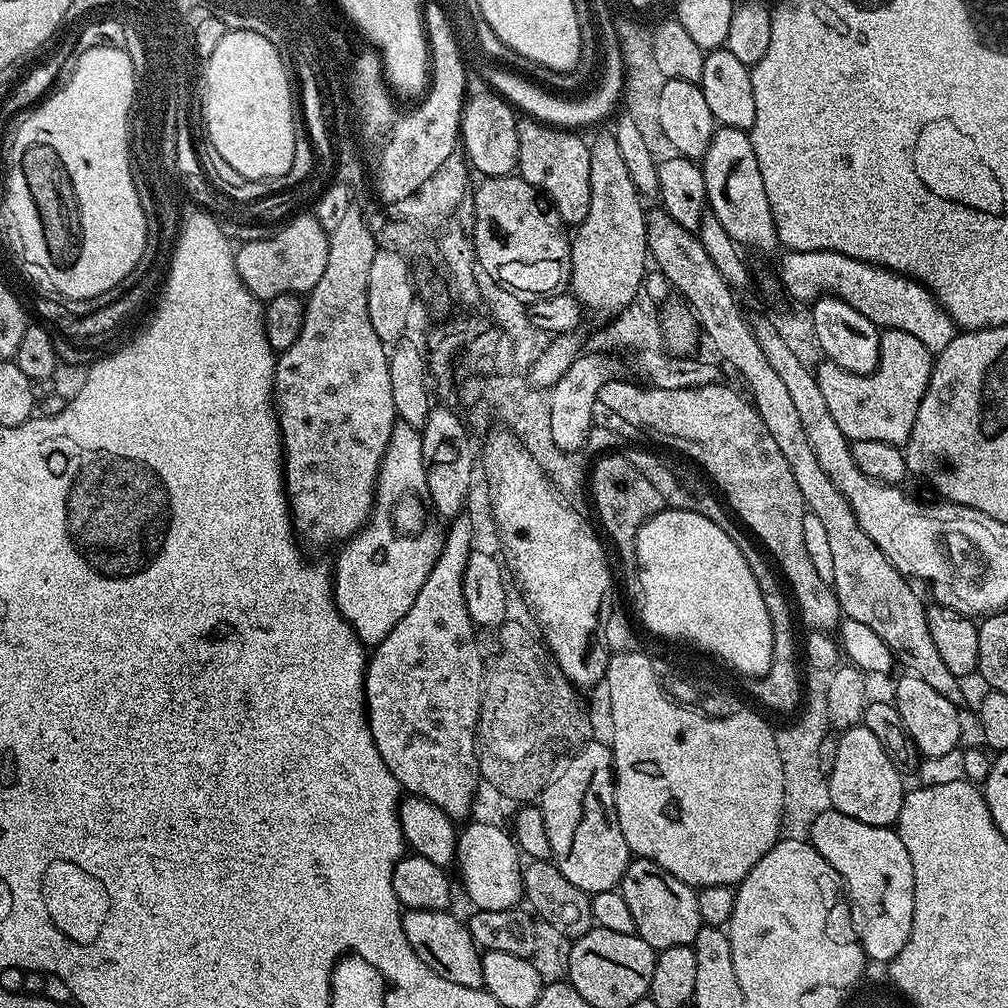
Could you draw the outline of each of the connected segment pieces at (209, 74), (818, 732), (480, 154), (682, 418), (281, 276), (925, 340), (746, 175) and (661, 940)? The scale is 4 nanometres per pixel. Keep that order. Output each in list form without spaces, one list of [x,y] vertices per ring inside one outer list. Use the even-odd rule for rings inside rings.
[[[250,30],[226,32],[204,68],[202,90],[203,86],[204,124],[208,127],[206,140],[218,156],[246,179],[270,180],[287,174],[296,154],[294,122],[291,120],[294,100],[290,96],[290,83],[286,82],[279,51],[271,42]]]
[[[809,669],[806,680],[806,703],[800,717],[785,728],[777,727],[776,745],[778,758],[782,758],[782,782],[784,783],[784,805],[780,815],[780,835],[785,840],[808,840],[812,835],[814,818],[832,808],[828,777],[821,771],[818,762],[818,746],[826,735],[826,690],[828,672],[824,669]]]
[[[485,90],[476,95],[464,105],[464,112],[460,116],[460,139],[465,157],[473,169],[481,173],[481,177],[510,176],[517,171],[516,159],[518,158],[518,130],[516,129],[517,113],[503,97],[491,90]]]
[[[613,378],[606,381],[598,390],[596,399],[614,414],[618,414],[618,418],[622,418],[622,422],[629,429],[637,428],[638,431],[645,432],[650,439],[657,440],[658,443],[665,444],[666,447],[673,448],[684,456],[689,456],[696,464],[701,464],[705,474],[716,483],[715,491],[726,501],[731,515],[759,541],[763,551],[774,561],[794,601],[794,608],[799,619],[801,621],[804,619],[809,629],[820,629],[831,633],[842,619],[840,603],[826,577],[818,574],[814,561],[810,559],[810,554],[806,550],[806,534],[804,533],[806,509],[802,490],[798,490],[798,482],[794,482],[794,474],[790,474],[790,466],[786,458],[782,458],[782,450],[778,450],[778,442],[770,438],[751,399],[744,394],[739,396],[734,389],[727,388],[727,383],[724,382],[686,390],[662,390],[636,384]]]
[[[293,215],[287,223],[277,227],[268,240],[241,243],[235,249],[240,280],[261,302],[287,292],[307,294],[318,278],[322,278],[322,270],[326,270],[329,233],[316,221],[315,215],[304,215]]]
[[[830,250],[785,251],[783,255],[778,280],[784,288],[788,287],[796,302],[811,302],[825,294],[837,296],[842,302],[854,306],[858,314],[870,318],[877,328],[906,330],[906,334],[914,334],[914,338],[934,354],[946,350],[953,336],[957,335],[958,329],[945,314],[944,307],[936,303],[936,297],[919,280]]]
[[[717,127],[708,140],[708,148],[702,157],[702,167],[708,195],[707,207],[714,214],[714,218],[722,222],[722,230],[730,234],[733,242],[745,249],[753,248],[756,252],[772,252],[778,248],[772,207],[766,198],[766,188],[762,186],[762,172],[758,170],[758,158],[754,158],[751,135],[743,128]]]
[[[629,859],[628,869],[620,879],[618,891],[622,898],[626,898],[626,906],[634,917],[636,935],[642,937],[651,948],[659,950],[670,946],[692,945],[694,938],[698,938],[702,921],[698,914],[697,889],[682,882],[682,878],[674,878],[670,870],[662,870],[658,862]]]

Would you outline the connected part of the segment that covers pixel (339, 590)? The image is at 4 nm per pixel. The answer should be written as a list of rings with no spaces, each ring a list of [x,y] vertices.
[[[398,422],[380,463],[372,513],[364,527],[341,547],[336,568],[334,564],[336,608],[365,646],[380,644],[406,617],[439,556],[442,532],[436,529],[435,519],[428,520],[427,491],[420,431]]]

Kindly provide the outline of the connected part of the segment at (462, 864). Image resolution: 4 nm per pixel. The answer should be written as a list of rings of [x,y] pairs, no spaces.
[[[468,823],[458,832],[454,868],[460,871],[464,892],[473,904],[471,907],[476,910],[510,910],[517,907],[524,900],[524,869],[522,853],[511,831],[498,824]]]

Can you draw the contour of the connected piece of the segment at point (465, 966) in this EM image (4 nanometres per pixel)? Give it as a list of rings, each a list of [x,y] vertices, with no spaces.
[[[421,908],[407,909],[401,915],[402,930],[406,934],[406,942],[410,942],[410,950],[434,970],[434,974],[442,974],[442,978],[454,982],[458,986],[479,988],[483,985],[482,952],[476,947],[472,936],[468,933],[468,925],[463,919],[451,916],[451,911],[422,910]]]

